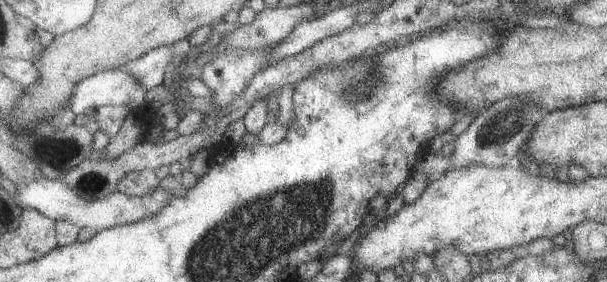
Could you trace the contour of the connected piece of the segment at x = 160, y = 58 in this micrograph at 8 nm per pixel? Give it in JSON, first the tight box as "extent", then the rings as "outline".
{"extent":[121,46,175,90],"outline":[[[162,46],[152,50],[149,54],[138,58],[135,62],[129,62],[121,66],[121,70],[131,72],[139,78],[139,82],[145,86],[145,90],[159,88],[167,80],[167,70],[175,60],[173,46]]]}

